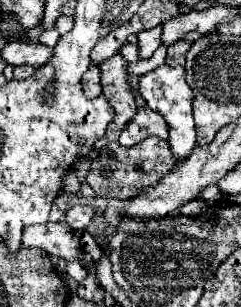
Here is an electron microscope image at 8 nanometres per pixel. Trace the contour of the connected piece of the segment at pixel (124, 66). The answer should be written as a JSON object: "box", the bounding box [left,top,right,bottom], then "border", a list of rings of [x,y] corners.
{"box":[98,53,140,141],"border":[[[116,53],[108,61],[98,65],[100,69],[100,85],[102,95],[114,107],[116,117],[106,129],[106,141],[118,141],[122,127],[136,115],[136,97],[140,95],[138,89],[138,75],[128,75],[128,61]]]}

